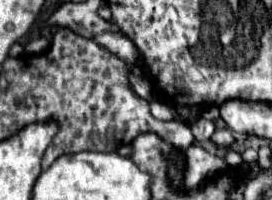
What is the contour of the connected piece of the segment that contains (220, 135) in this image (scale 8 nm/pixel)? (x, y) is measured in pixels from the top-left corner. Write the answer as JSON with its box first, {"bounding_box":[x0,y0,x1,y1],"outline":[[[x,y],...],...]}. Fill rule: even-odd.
{"bounding_box":[212,128,234,148],"outline":[[[222,128],[222,130],[216,130],[216,132],[214,132],[212,142],[218,144],[218,146],[226,146],[226,148],[228,148],[228,146],[234,144],[234,136],[232,136],[232,132],[230,132],[228,128]]]}

